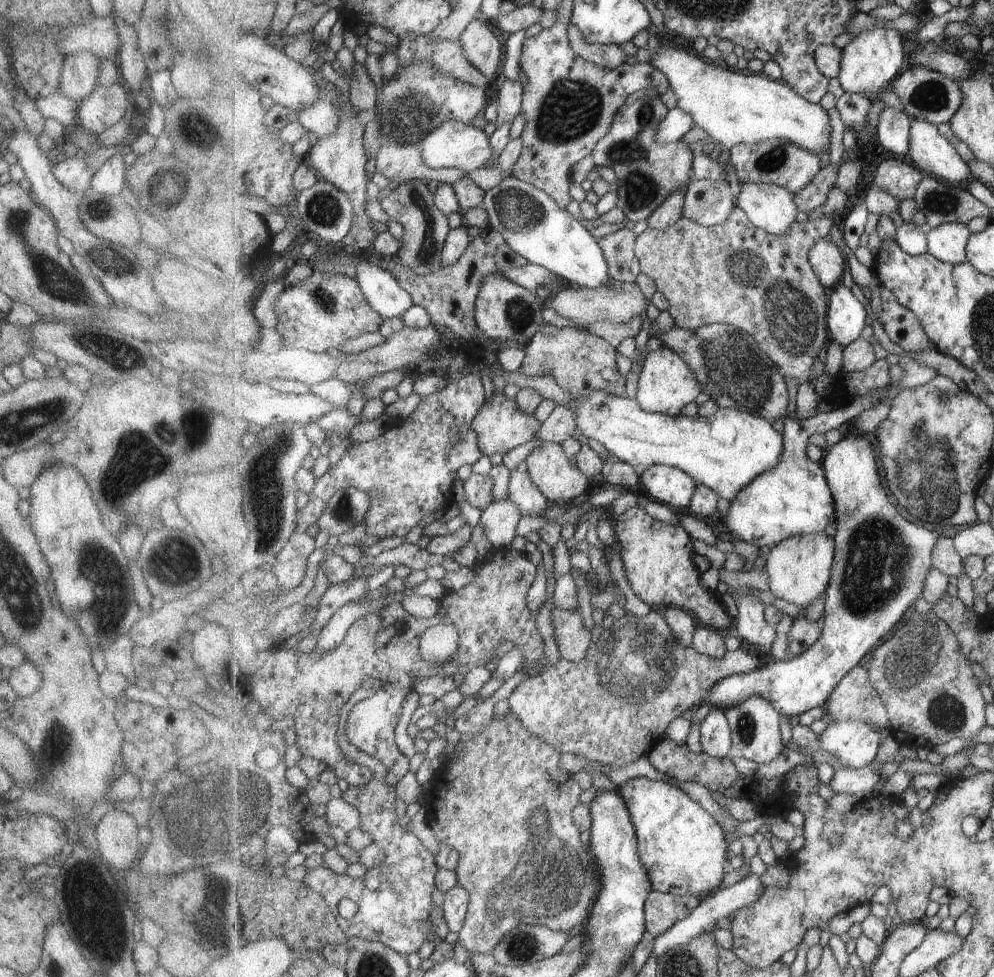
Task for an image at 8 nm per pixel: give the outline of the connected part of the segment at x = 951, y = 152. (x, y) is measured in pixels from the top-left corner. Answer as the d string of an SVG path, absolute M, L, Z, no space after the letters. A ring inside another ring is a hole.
M915 119L911 128L909 158L920 170L949 184L974 179L967 160L953 148L953 144L939 134L937 126Z

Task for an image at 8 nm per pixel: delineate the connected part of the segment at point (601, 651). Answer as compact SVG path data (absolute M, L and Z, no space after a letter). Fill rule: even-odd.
M655 610L643 617L627 613L622 619L614 621L610 628L601 628L601 632L593 640L585 660L577 663L561 658L535 676L527 677L511 693L508 704L519 722L533 736L541 738L541 742L551 744L561 754L585 756L593 765L601 763L613 770L650 754L664 739L663 734L669 724L687 710L701 707L717 682L735 674L749 674L766 663L764 657L747 647L728 652L725 658L717 660L700 654L695 648L683 646L675 638L665 616Z

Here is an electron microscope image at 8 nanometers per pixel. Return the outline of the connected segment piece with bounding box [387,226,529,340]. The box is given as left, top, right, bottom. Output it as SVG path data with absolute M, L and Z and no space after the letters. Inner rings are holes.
M491 226L473 234L473 240L459 262L453 266L439 268L430 274L421 275L413 272L409 266L405 266L398 255L390 261L387 269L392 272L402 288L412 295L414 305L420 305L429 312L432 324L443 326L456 337L465 340L473 340L482 332L478 328L475 316L476 301L485 278L491 274L505 273L505 270L522 268L529 264L523 256L509 247L501 232L496 232Z

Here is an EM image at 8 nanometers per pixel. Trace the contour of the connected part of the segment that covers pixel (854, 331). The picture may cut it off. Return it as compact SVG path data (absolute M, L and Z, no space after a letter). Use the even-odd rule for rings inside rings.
M842 283L829 293L829 303L826 322L832 340L843 348L858 341L867 326L867 308Z

